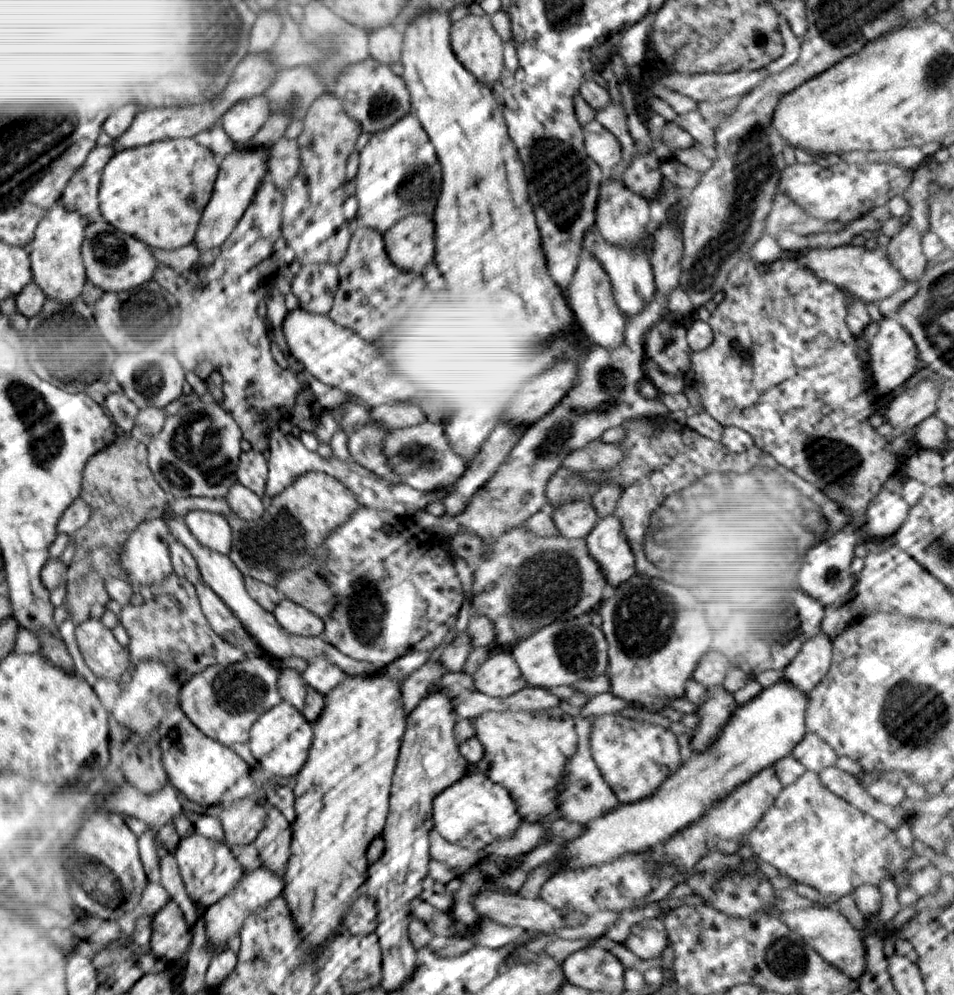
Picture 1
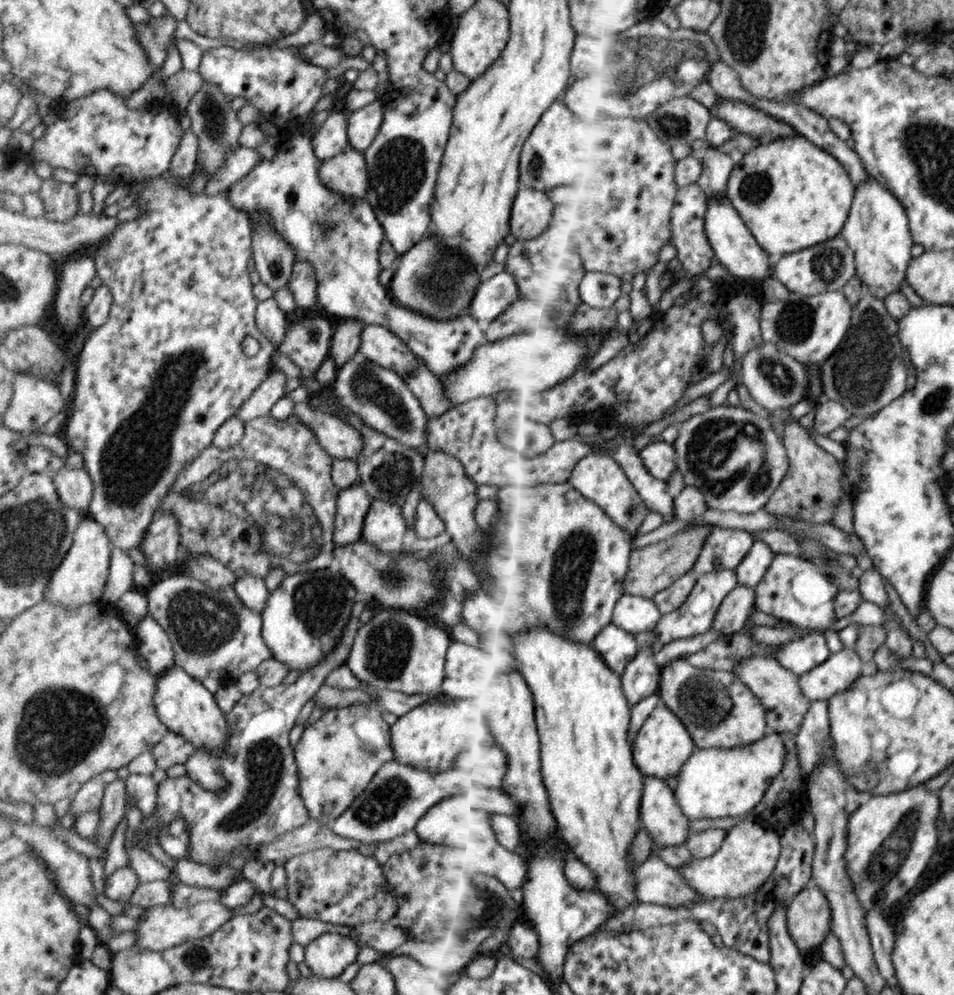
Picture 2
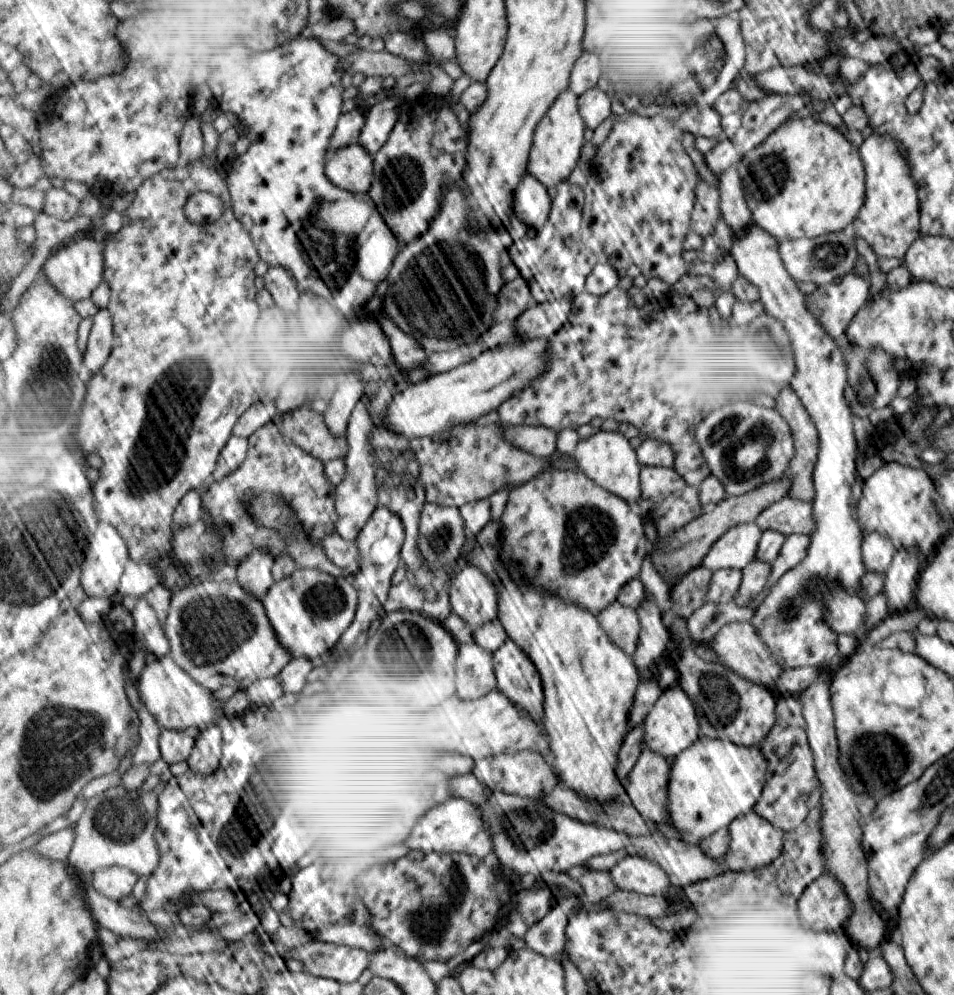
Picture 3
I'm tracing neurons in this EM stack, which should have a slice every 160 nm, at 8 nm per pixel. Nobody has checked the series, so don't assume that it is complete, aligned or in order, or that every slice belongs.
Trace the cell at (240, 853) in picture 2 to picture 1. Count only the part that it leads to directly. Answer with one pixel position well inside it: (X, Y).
(714, 713)

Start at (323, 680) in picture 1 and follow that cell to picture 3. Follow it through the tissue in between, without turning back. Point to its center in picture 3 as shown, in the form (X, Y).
(620, 624)

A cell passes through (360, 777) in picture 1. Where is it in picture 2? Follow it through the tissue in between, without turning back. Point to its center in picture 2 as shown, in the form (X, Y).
(593, 788)

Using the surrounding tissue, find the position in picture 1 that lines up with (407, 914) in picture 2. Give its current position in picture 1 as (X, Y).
(544, 899)

